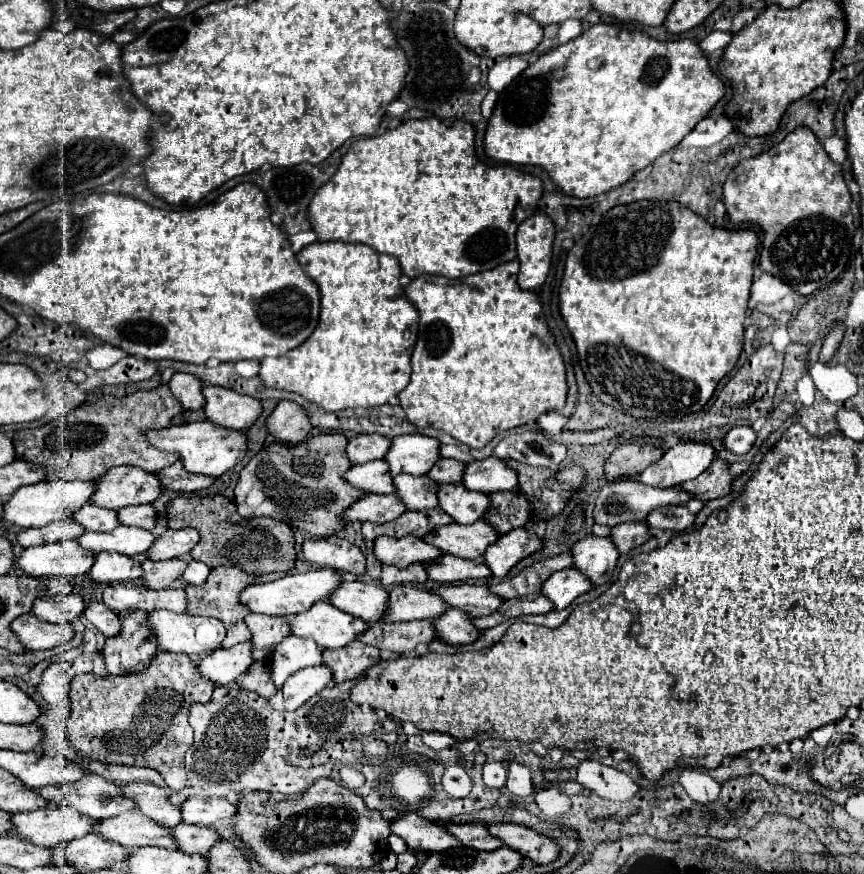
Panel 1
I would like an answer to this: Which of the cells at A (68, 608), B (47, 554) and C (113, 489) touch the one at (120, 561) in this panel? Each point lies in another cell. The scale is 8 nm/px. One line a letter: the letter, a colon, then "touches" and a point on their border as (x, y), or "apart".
A: apart
B: touches (91, 565)
C: apart

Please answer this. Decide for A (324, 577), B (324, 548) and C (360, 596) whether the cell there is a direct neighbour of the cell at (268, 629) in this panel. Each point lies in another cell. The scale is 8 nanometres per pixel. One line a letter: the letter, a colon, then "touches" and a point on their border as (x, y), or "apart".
A: touches (268, 615)
B: apart
C: apart

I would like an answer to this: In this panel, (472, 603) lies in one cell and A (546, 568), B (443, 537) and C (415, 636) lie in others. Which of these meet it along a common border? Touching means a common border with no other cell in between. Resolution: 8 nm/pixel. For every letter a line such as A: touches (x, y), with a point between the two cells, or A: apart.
A: touches (494, 593)
B: apart
C: apart

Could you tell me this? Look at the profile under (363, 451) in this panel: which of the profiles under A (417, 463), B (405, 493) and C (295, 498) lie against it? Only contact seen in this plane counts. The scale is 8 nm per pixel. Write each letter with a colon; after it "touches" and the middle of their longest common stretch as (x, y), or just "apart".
A: touches (387, 450)
B: apart
C: touches (345, 452)

